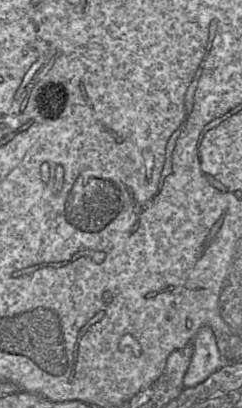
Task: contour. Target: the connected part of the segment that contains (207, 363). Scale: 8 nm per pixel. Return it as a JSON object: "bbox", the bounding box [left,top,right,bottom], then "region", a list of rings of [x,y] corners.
{"bbox":[183,326,225,388],"region":[[[209,326],[202,327],[191,343],[193,355],[183,379],[185,388],[202,383],[225,364],[213,330]]]}

